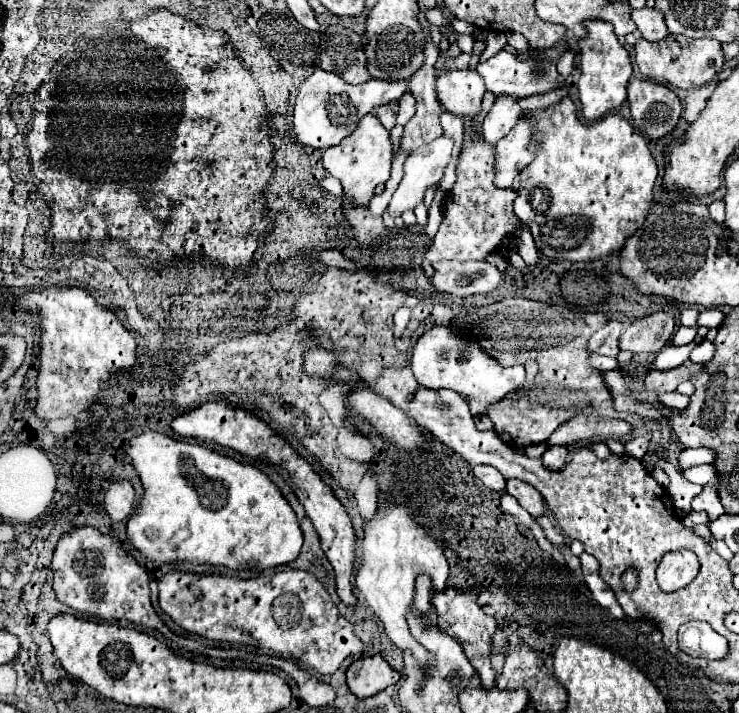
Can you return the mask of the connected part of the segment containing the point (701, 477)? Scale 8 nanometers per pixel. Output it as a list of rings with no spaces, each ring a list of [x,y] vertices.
[[[702,464],[690,467],[683,472],[683,476],[689,482],[704,486],[711,483],[717,486],[719,483],[718,474],[710,464]]]

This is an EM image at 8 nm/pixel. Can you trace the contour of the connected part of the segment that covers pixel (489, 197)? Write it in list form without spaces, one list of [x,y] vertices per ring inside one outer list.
[[[471,133],[465,135],[465,149],[459,155],[457,165],[457,181],[453,189],[445,195],[445,213],[439,225],[439,231],[425,253],[423,271],[427,277],[433,275],[433,263],[445,259],[457,261],[483,261],[489,253],[493,253],[499,243],[515,233],[515,227],[521,223],[513,213],[513,201],[517,193],[513,189],[497,189],[493,185],[493,161],[495,151],[493,145],[487,143],[481,135]]]

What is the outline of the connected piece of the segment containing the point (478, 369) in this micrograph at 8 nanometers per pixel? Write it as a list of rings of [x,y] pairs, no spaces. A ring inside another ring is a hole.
[[[451,323],[435,325],[425,331],[411,355],[411,369],[417,383],[425,389],[453,389],[457,391],[467,403],[471,415],[485,415],[489,405],[505,399],[507,393],[517,389],[525,381],[525,367],[503,367],[495,357],[487,355],[479,345],[479,333],[455,329]]]

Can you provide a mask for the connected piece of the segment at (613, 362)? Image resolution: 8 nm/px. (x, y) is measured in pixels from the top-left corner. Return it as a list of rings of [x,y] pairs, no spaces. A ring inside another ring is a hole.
[[[593,353],[589,361],[591,361],[591,367],[595,367],[595,369],[599,369],[599,371],[621,369],[621,367],[619,367],[619,363],[617,363],[617,359],[611,359],[611,357],[603,357],[603,355],[597,355],[597,353]]]

